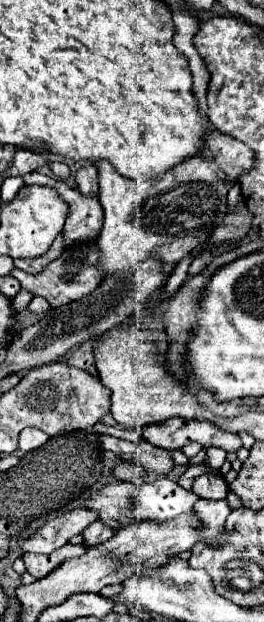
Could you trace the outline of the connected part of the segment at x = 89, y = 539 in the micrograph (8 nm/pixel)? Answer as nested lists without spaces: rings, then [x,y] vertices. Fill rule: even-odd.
[[[96,520],[94,524],[90,524],[88,528],[84,528],[84,544],[86,546],[96,546],[102,544],[106,540],[110,540],[110,536],[114,536],[114,532],[110,532],[110,528],[106,528],[100,520]]]

